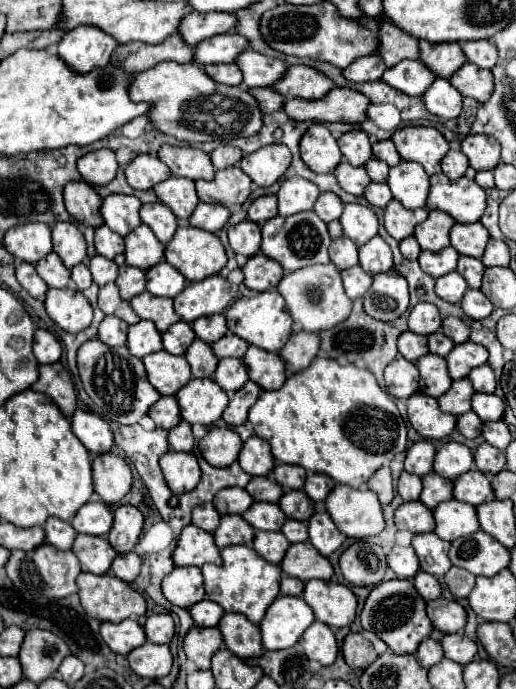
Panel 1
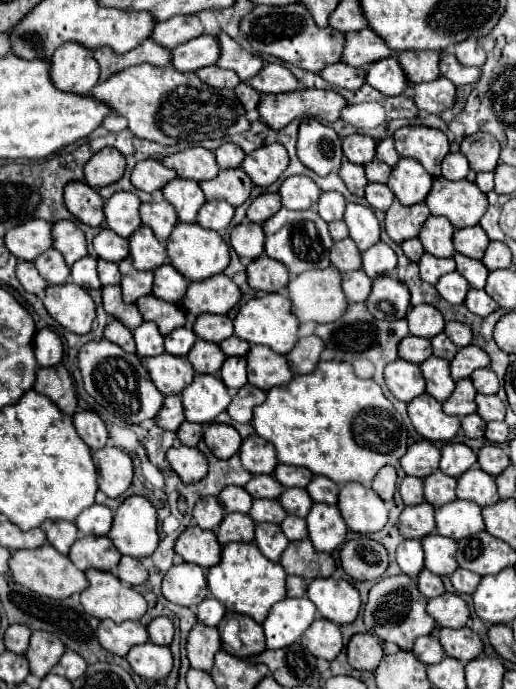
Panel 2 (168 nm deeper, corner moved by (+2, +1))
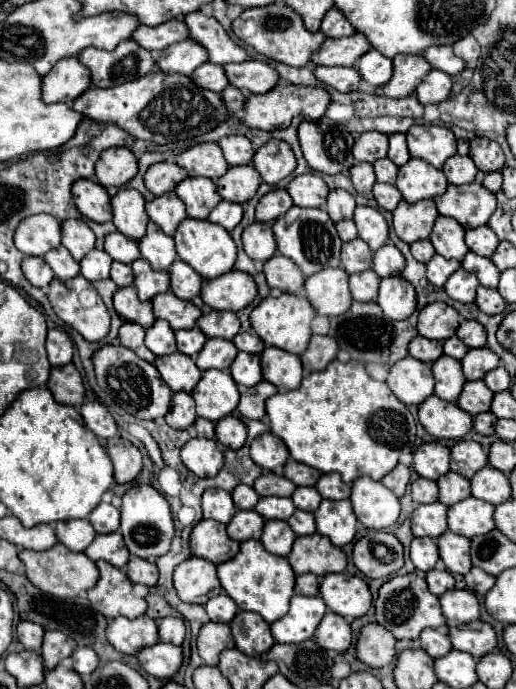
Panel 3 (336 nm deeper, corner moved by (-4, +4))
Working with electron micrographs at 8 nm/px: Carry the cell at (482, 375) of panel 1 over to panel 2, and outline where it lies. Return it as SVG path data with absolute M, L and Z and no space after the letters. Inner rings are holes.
M490 367L476 369L476 371L470 375L470 379L472 379L476 391L482 393L482 395L494 395L494 393L498 391L498 387L500 387L498 377L496 377L496 373L492 373Z

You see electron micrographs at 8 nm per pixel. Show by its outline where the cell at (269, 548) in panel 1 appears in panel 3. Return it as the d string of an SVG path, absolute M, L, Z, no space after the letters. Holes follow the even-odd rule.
M266 520L260 540L270 554L288 556L296 540L296 534L284 520Z

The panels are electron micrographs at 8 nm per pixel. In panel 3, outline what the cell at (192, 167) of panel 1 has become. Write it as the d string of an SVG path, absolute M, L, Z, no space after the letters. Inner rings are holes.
M212 142L196 144L188 148L180 156L176 156L176 164L186 168L188 176L204 176L210 180L218 180L228 170L228 164L222 156L220 146Z

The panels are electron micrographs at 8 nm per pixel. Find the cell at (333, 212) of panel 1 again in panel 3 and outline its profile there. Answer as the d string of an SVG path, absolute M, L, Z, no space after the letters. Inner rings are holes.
M332 190L332 192L328 194L326 212L330 214L330 218L332 218L334 222L352 218L354 208L356 208L356 202L354 202L354 196L352 196L350 192L346 192L346 190Z

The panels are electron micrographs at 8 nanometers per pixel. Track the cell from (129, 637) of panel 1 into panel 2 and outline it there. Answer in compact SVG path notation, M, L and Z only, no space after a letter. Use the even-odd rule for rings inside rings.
M104 619L98 627L98 641L106 651L126 655L134 645L146 643L148 633L140 621L124 621L116 625L112 619Z

